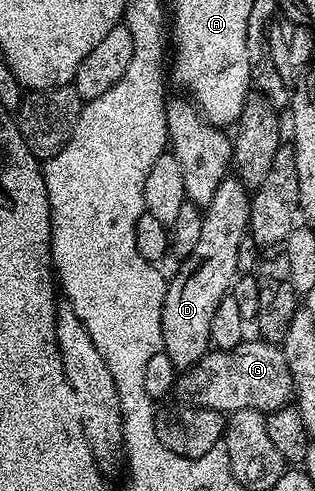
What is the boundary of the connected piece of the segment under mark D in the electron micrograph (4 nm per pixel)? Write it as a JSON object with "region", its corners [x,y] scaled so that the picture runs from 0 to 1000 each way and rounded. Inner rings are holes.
{"region":[[[724,360],[689,377],[689,393],[676,393],[676,409],[663,409],[644,430],[644,456],[638,458],[638,485],[597,527],[578,530],[568,554],[530,578],[517,635],[498,654],[511,676],[511,707],[530,717],[537,735],[562,752],[590,752],[638,735],[673,705],[663,662],[676,656],[676,637],[689,637],[689,621],[702,621],[711,601],[730,595],[752,566],[752,503],[765,487],[790,477],[784,452],[797,432],[797,397],[756,360]]]}

